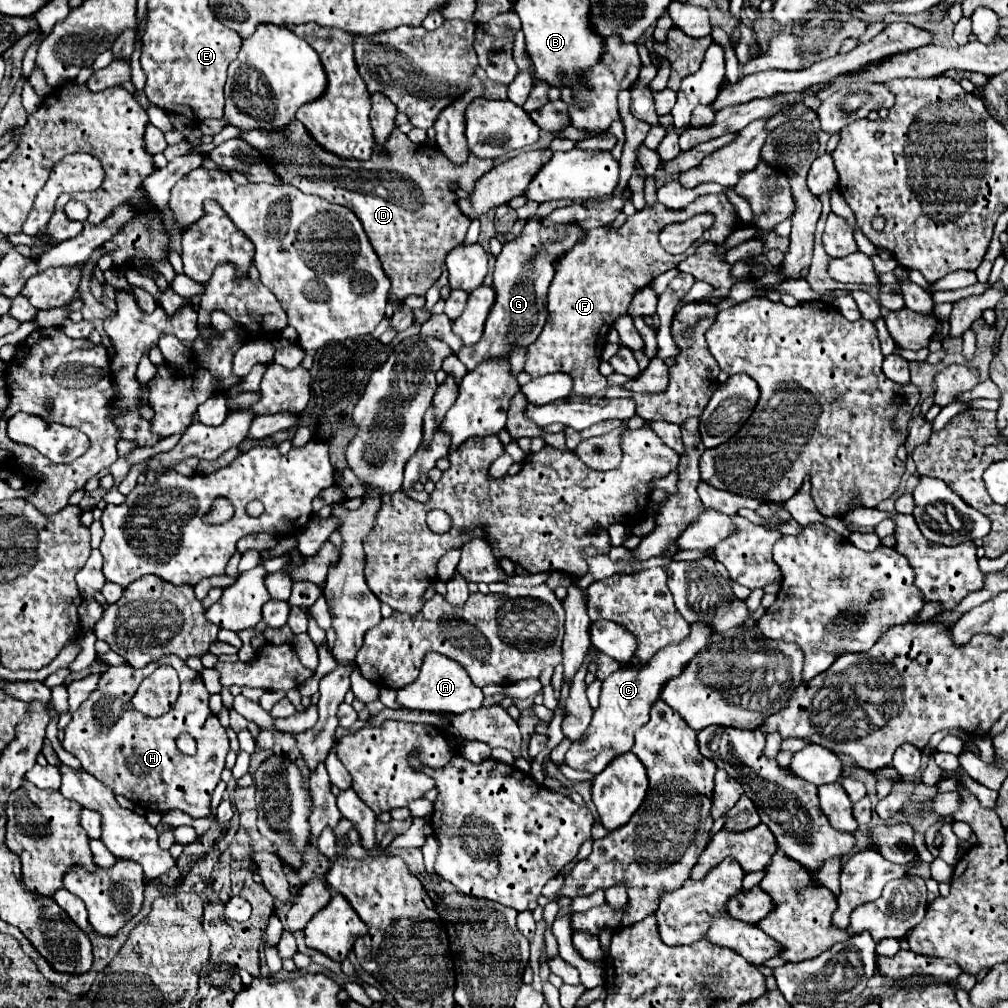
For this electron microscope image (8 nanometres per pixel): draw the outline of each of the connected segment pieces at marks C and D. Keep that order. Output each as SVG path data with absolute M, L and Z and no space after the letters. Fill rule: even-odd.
M695 621L691 623L691 633L687 641L681 641L679 645L667 645L647 661L647 665L625 665L619 667L615 673L611 673L603 681L601 689L601 699L599 707L593 713L593 719L585 731L585 735L579 741L573 741L569 751L567 751L567 765L577 771L591 771L591 773L601 773L619 753L627 753L633 747L633 733L643 727L649 721L649 711L651 705L659 699L659 689L663 685L683 673L683 669L689 665L689 661L707 645L707 639L713 635L711 625L705 621Z
M293 121L281 131L243 131L241 139L265 153L269 165L279 173L283 183L303 193L319 195L329 203L345 205L361 219L383 263L385 275L391 279L391 295L399 301L409 295L425 295L439 279L447 253L465 239L471 219L461 213L457 193L449 191L449 185L455 183L471 193L477 179L493 167L491 159L477 159L473 155L469 155L465 165L457 167L445 159L439 149L415 145L399 129L391 133L385 145L389 157L383 157L375 147L369 161L347 161L327 153L309 137L299 121Z

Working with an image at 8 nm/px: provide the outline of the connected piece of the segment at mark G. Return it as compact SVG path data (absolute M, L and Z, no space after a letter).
M533 215L523 225L523 231L513 241L507 241L503 245L501 255L495 263L495 275L493 275L493 287L497 291L497 301L489 313L489 319L485 323L485 333L479 339L479 343L471 347L461 347L457 351L459 361L467 365L467 369L475 369L481 361L491 357L509 357L509 353L515 347L527 347L531 345L545 321L547 321L547 291L553 281L555 269L555 257L561 257L571 245L579 243L585 229L579 229L579 225L543 225L543 217Z

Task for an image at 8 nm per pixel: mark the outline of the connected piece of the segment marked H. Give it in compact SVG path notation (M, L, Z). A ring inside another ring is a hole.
M169 655L143 669L131 669L131 665L109 667L101 675L97 689L73 713L71 723L65 727L63 747L81 761L87 773L111 787L115 795L123 795L147 811L163 813L179 809L197 819L209 815L211 793L221 779L229 753L229 737L209 709L209 691L201 675L189 669L179 657ZM161 665L171 665L177 671L181 697L169 713L157 719L143 717L143 713L133 709L131 697L143 677L149 677ZM181 733L189 733L197 741L197 753L193 757L177 749L175 741Z

